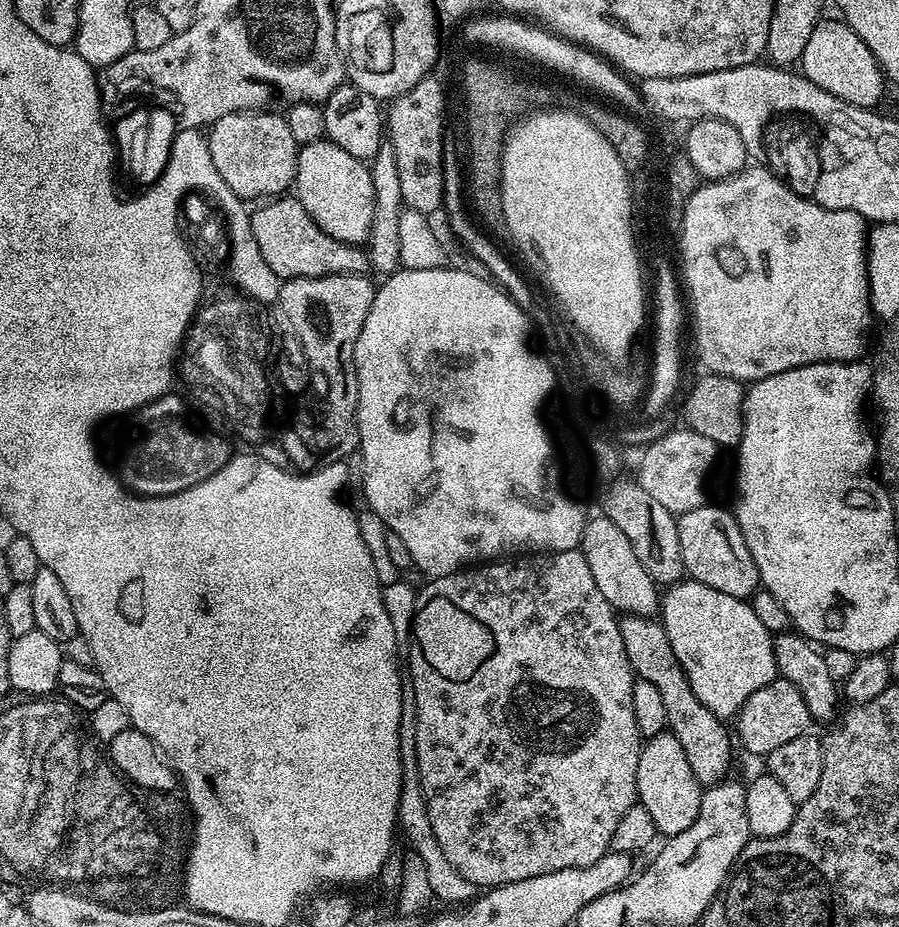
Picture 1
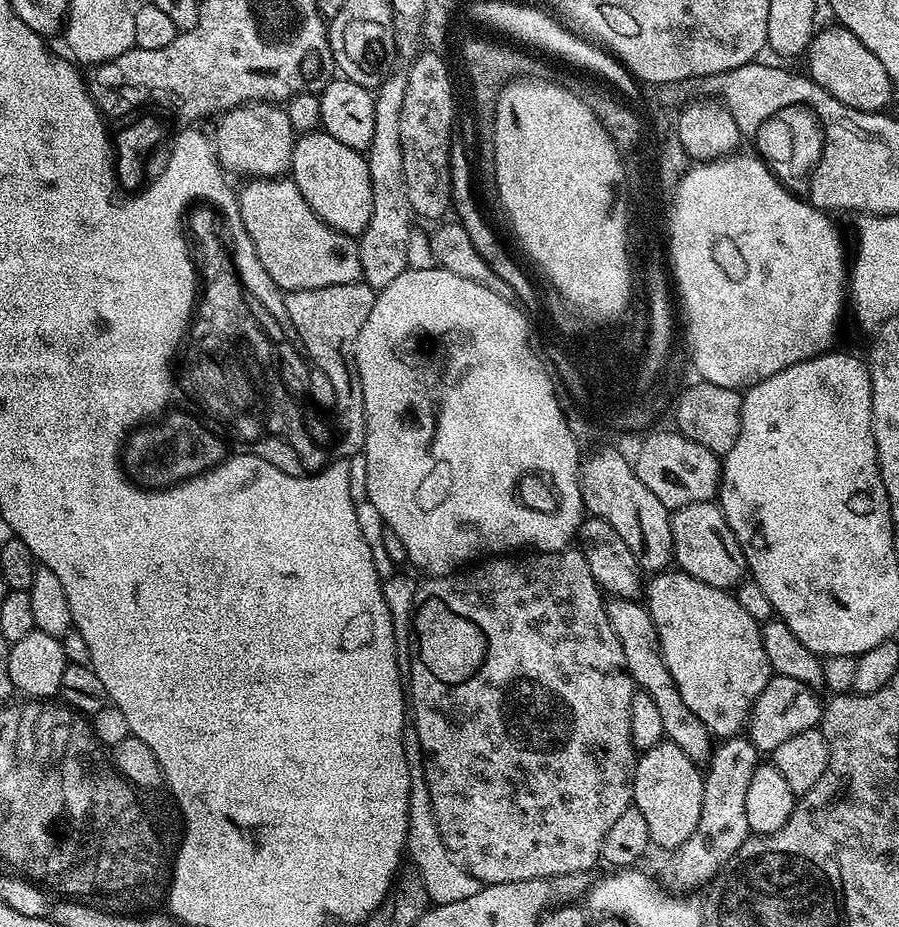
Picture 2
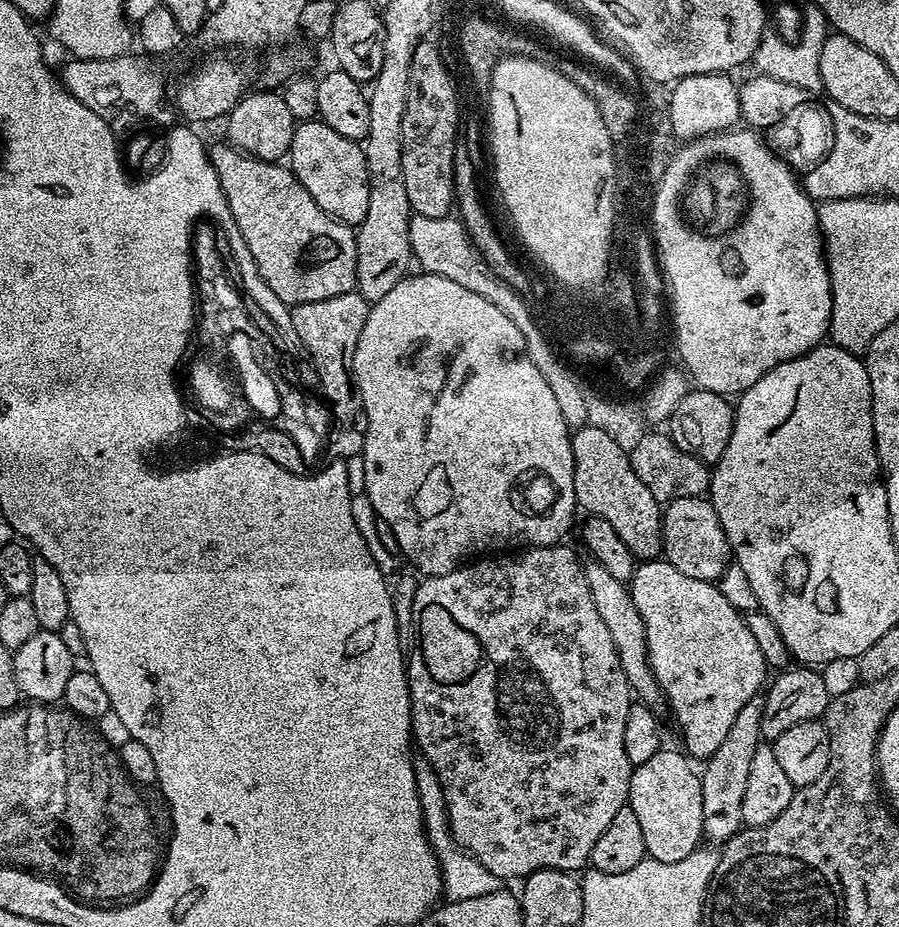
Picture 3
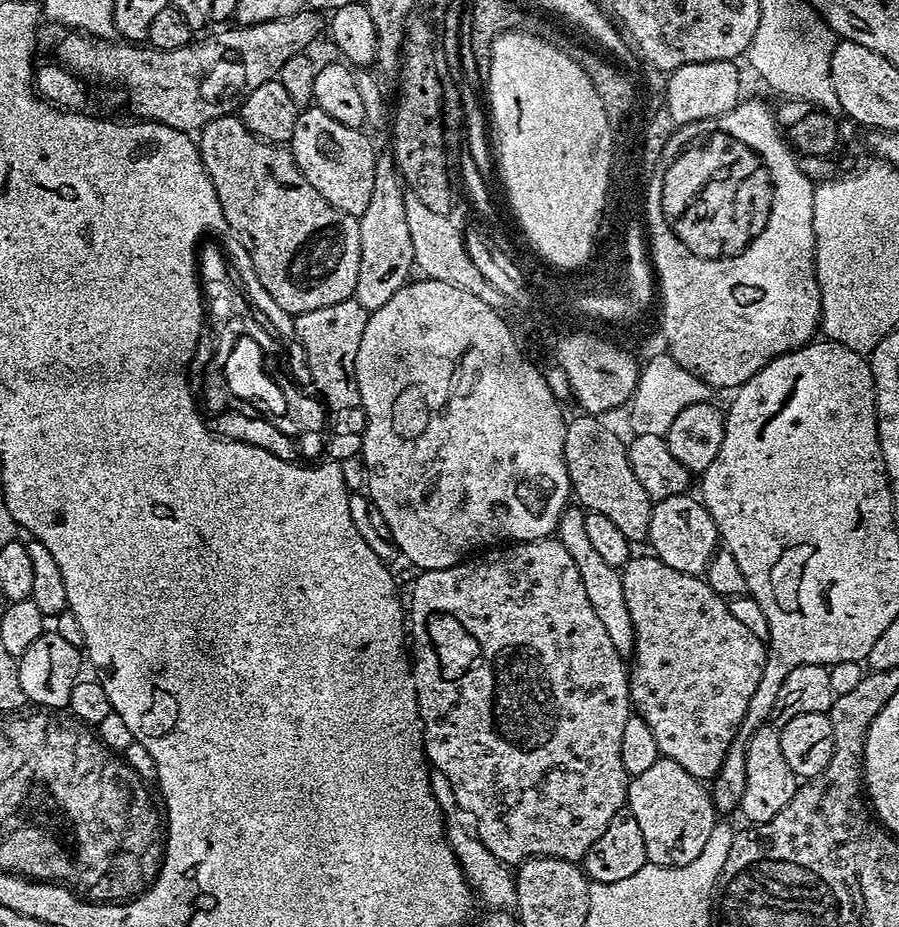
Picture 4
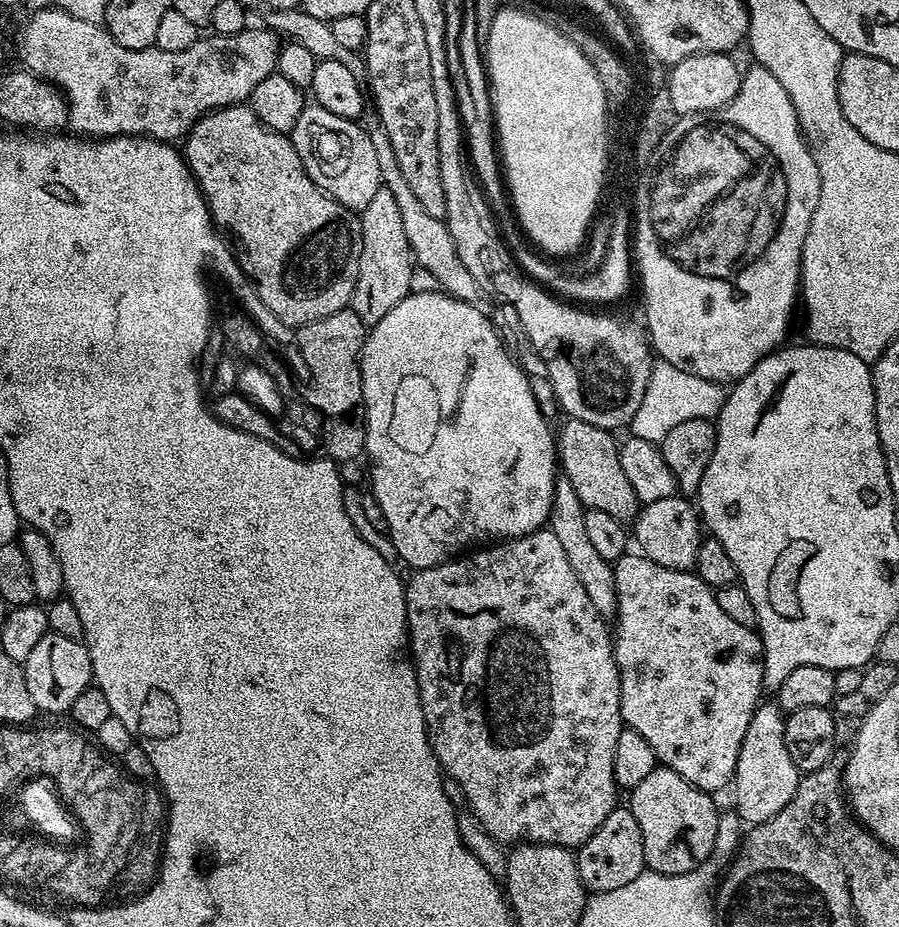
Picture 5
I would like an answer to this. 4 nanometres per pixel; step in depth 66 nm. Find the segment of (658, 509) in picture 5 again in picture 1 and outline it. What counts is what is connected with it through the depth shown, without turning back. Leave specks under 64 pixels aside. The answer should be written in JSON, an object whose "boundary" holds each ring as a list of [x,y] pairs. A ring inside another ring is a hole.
{"boundary":[[[706,502],[701,508],[679,513],[676,525],[684,570],[691,579],[714,586],[714,590],[739,600],[748,600],[758,591],[761,587],[758,566],[754,566],[740,524],[729,509],[727,512],[724,508],[715,508],[712,502]]]}

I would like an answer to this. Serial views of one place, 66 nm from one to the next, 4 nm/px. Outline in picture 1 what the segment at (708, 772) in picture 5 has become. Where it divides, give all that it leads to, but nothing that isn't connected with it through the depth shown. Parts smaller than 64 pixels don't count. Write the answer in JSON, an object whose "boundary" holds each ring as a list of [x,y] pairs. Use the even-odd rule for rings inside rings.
{"boundary":[[[685,578],[663,593],[658,619],[664,625],[666,638],[670,638],[670,650],[674,650],[674,658],[678,658],[690,682],[690,690],[694,690],[694,698],[698,698],[698,702],[702,702],[702,706],[706,706],[706,710],[710,710],[718,719],[731,721],[740,713],[740,707],[746,698],[750,698],[750,694],[754,694],[754,690],[762,690],[762,686],[777,679],[773,633],[762,626],[748,600],[739,600],[730,594],[714,590],[714,586]]]}

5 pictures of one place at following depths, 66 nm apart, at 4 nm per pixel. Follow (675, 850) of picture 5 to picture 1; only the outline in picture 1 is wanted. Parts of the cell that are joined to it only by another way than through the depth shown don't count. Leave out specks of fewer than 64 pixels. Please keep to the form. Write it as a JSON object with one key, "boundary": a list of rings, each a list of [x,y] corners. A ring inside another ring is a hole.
{"boundary":[[[667,730],[647,737],[643,741],[638,758],[638,782],[636,783],[636,799],[639,804],[654,818],[654,826],[661,837],[667,838],[682,834],[682,830],[694,826],[694,818],[698,818],[702,785],[694,778],[694,770],[690,770],[690,762],[686,759],[686,750],[682,750],[678,738]]]}

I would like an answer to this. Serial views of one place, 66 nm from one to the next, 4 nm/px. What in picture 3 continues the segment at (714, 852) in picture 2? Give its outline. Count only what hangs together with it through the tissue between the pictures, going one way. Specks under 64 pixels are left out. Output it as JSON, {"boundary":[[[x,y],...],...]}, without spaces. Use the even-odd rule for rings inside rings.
{"boundary":[[[764,696],[750,698],[738,718],[734,718],[734,726],[726,734],[722,746],[714,755],[707,757],[705,768],[702,768],[700,785],[702,786],[702,810],[704,811],[704,835],[709,841],[728,841],[735,832],[745,827],[742,818],[742,797],[746,794],[746,781],[750,775],[750,765],[754,759],[754,750],[762,743],[760,723],[764,709]]]}

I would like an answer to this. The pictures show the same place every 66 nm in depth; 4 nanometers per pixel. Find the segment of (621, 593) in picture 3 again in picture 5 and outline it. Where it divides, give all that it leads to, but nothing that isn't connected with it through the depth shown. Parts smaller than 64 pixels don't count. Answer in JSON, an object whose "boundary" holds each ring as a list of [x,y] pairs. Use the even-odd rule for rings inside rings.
{"boundary":[[[563,474],[557,475],[554,486],[554,498],[552,499],[552,509],[548,515],[546,525],[547,531],[558,538],[566,559],[570,561],[574,574],[578,574],[578,582],[582,582],[582,587],[586,589],[586,595],[590,597],[590,603],[594,610],[605,618],[612,618],[616,615],[616,587],[614,586],[614,567],[602,554],[598,554],[596,547],[590,543],[590,537],[586,534],[586,509],[584,503],[578,498],[574,491],[574,486],[570,486],[570,478]]]}

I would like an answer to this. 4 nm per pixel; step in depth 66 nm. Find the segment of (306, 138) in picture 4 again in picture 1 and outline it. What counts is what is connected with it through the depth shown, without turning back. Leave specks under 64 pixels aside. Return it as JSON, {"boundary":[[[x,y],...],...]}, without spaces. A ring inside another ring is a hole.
{"boundary":[[[327,138],[305,144],[296,153],[294,195],[328,240],[367,245],[374,222],[374,182],[365,161]]]}

